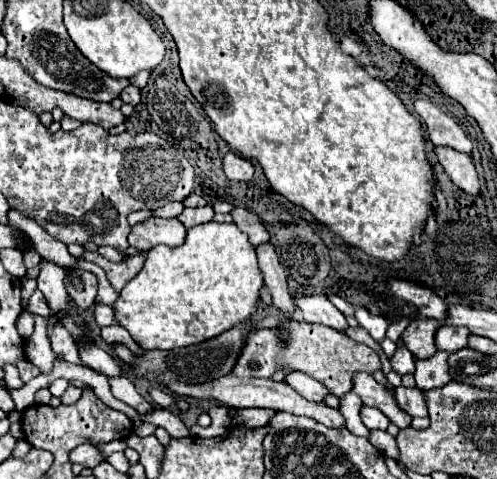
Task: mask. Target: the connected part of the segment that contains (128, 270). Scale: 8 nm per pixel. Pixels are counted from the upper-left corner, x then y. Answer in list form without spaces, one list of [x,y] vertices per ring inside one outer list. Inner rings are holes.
[[[84,252],[82,258],[88,260],[88,262],[98,264],[98,266],[106,272],[108,282],[112,284],[112,288],[114,288],[116,292],[120,292],[120,290],[122,290],[122,288],[124,288],[140,270],[142,270],[142,266],[144,266],[144,256],[142,256],[142,254],[130,256],[128,260],[118,262],[118,264],[108,262],[108,260],[102,258],[98,252]]]

